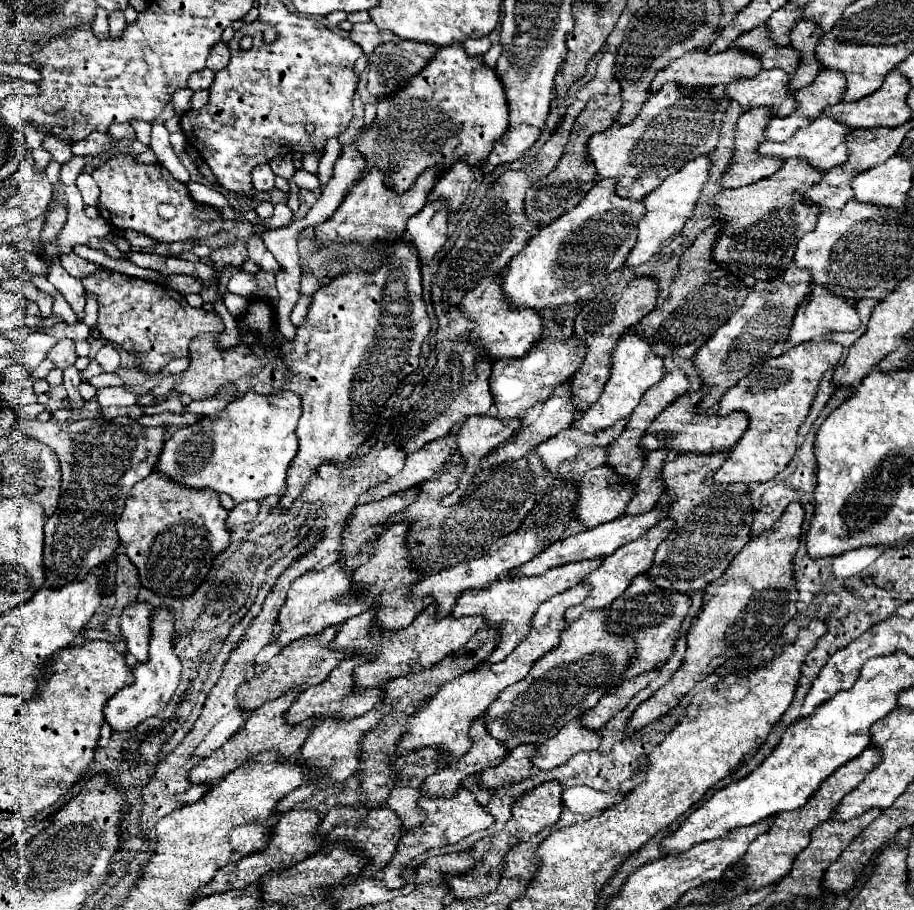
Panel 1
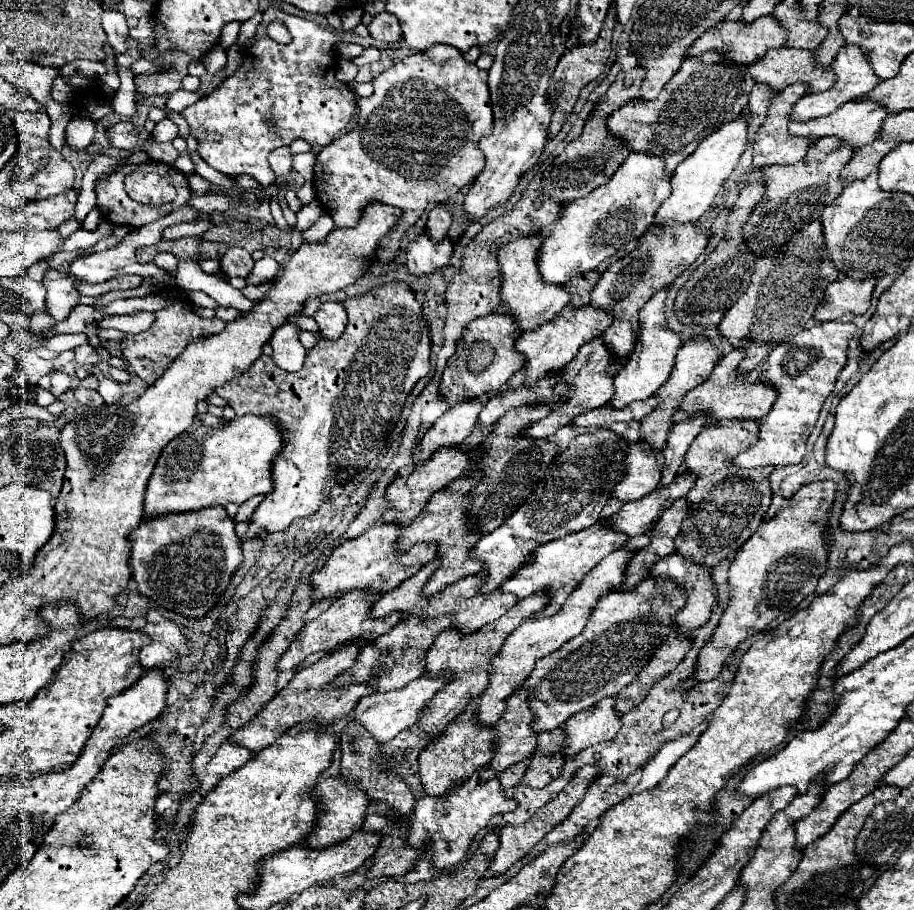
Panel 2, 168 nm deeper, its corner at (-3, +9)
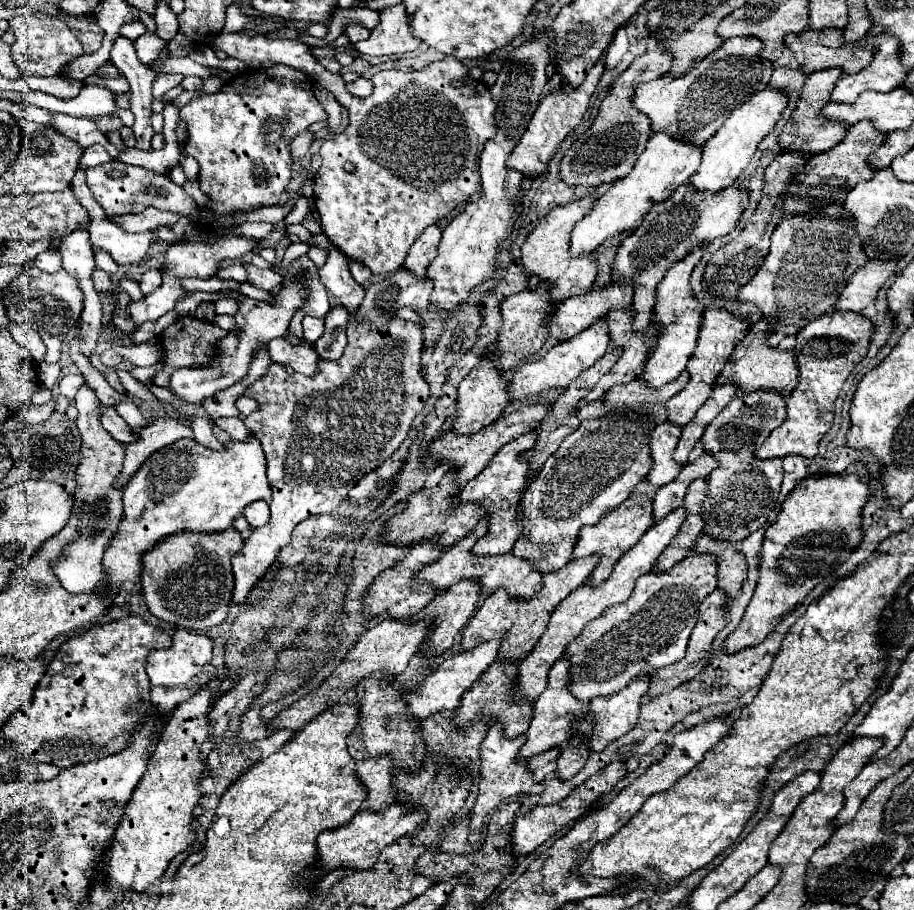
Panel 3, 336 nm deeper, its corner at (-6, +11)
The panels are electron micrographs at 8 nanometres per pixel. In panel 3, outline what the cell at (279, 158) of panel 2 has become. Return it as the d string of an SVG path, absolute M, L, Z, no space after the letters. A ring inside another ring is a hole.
M302 132L298 134L294 140L292 140L292 160L298 160L298 158L304 158L308 148L312 146L314 142L314 134L312 132Z

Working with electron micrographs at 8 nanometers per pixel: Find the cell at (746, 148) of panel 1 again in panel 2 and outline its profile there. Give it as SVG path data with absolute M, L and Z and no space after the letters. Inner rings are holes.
M793 84L793 86L787 86L783 92L779 92L771 98L767 118L761 124L761 128L757 130L755 140L753 140L753 168L763 168L763 166L771 166L771 164L795 164L805 156L811 140L791 136L787 132L787 124L789 124L789 114L791 114L793 104L801 96L807 94L807 88L809 88L807 84Z

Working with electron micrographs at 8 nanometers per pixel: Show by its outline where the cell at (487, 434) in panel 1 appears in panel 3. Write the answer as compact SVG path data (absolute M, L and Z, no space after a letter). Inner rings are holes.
M604 318L604 320L598 320L598 324L592 324L590 328L582 330L582 334L574 336L574 340L564 340L564 342L556 344L540 360L522 366L510 382L510 398L512 400L524 400L524 398L532 400L532 398L540 396L542 390L566 388L570 384L570 380L574 380L586 368L590 368L602 354L606 354L608 348L610 348L610 336L608 336L608 324Z

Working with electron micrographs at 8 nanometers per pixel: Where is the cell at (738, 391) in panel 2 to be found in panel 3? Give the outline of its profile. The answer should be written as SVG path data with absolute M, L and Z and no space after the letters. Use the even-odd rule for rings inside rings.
M758 320L746 338L734 348L730 360L726 362L716 386L734 382L738 384L742 394L750 394L754 390L760 390L762 386L774 386L782 396L788 396L798 386L798 360L794 360L794 352L780 352L778 348L768 346L766 342L766 320Z

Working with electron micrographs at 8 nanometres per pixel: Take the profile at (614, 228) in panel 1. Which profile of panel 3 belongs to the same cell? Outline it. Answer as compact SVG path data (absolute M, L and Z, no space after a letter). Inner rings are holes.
M664 132L652 134L646 144L646 150L636 160L632 172L622 180L616 180L602 196L598 196L594 210L574 226L570 240L570 254L582 256L594 252L606 238L616 234L626 236L634 232L642 224L646 212L656 202L666 200L680 184L690 180L690 176L698 170L698 164L702 160L702 148L704 146L694 146L690 142L676 140Z

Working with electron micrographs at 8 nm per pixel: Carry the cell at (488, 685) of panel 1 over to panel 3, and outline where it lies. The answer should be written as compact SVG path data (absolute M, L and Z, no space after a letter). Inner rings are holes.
M680 506L680 508L676 508L674 512L670 512L664 520L656 522L656 524L642 536L642 540L640 540L632 550L626 552L626 554L622 556L622 560L618 560L614 572L612 572L602 584L598 584L598 586L594 586L594 588L586 588L586 584L582 584L582 586L576 588L566 600L562 600L562 602L558 604L558 608L556 608L554 614L550 616L550 624L548 624L546 632L542 634L542 638L538 640L538 644L534 646L534 650L532 650L532 652L524 658L524 662L520 664L518 688L520 688L520 692L522 692L524 698L536 700L536 698L542 694L542 690L546 688L546 680L548 680L548 672L550 672L552 664L564 654L566 644L570 644L570 640L574 640L576 636L580 636L580 632L584 630L584 626L586 626L590 620L598 618L608 606L612 606L612 604L616 604L616 602L624 602L624 600L630 598L636 580L638 580L642 574L646 574L646 572L652 570L654 562L658 560L658 556L662 554L662 550L670 544L670 540L678 534L678 530L680 530L680 526L682 526L684 520L686 520L686 508Z

